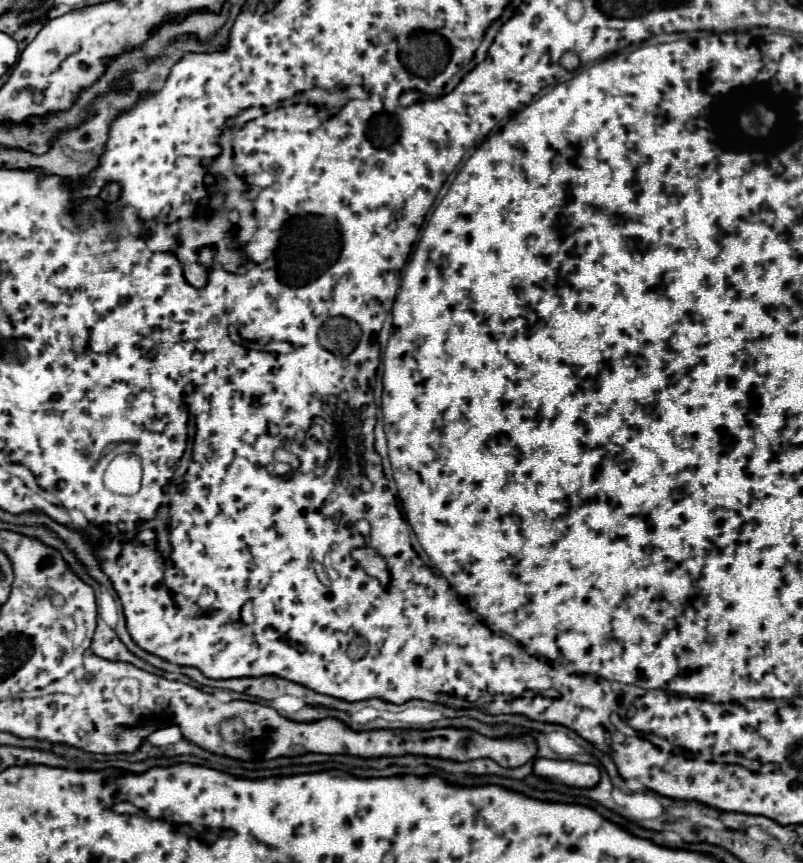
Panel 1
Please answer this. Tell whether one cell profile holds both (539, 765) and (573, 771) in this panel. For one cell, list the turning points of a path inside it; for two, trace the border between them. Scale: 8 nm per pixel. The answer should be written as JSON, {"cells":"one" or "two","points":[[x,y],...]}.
{"cells":"one","points":[[571,773]]}

